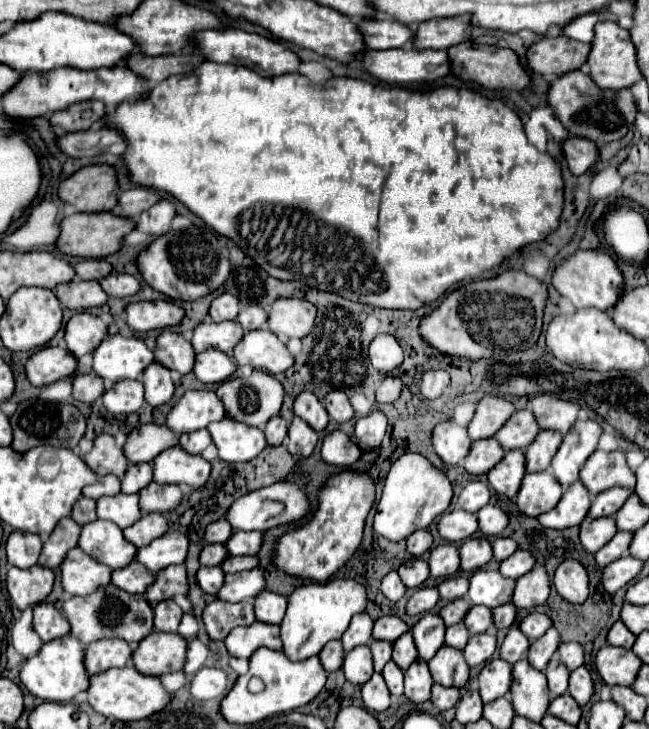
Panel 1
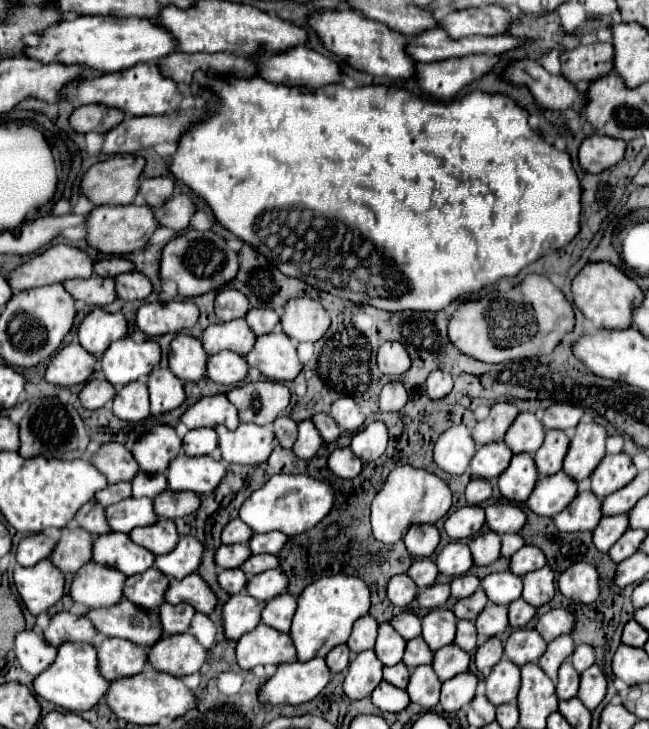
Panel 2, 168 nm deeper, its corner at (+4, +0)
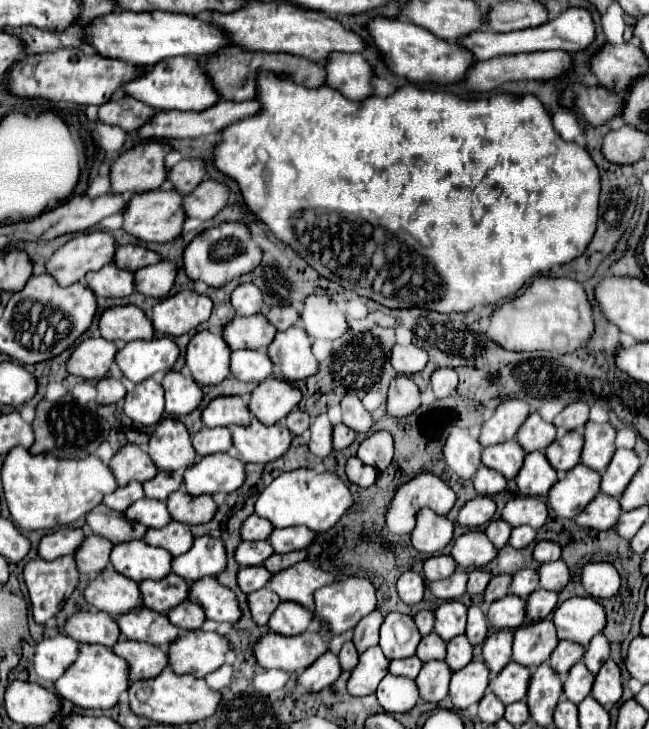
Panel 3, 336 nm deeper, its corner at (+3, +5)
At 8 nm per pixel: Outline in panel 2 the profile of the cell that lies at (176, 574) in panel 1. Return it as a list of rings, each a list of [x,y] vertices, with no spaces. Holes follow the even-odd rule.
[[[192,573],[184,579],[172,579],[170,587],[166,589],[166,599],[172,605],[188,603],[200,613],[210,613],[216,605],[214,593],[208,589],[208,585],[200,579],[200,575]]]

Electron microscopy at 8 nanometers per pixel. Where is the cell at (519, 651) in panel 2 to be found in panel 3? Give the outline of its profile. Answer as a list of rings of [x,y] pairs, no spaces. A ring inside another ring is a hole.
[[[551,618],[525,624],[515,630],[513,660],[527,668],[535,668],[549,660],[557,644],[559,644],[559,638]]]

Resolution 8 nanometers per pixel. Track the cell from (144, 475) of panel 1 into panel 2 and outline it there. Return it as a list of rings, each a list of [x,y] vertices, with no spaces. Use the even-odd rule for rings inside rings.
[[[138,471],[136,479],[132,481],[132,495],[134,497],[156,497],[166,489],[166,475],[164,473],[144,473]]]

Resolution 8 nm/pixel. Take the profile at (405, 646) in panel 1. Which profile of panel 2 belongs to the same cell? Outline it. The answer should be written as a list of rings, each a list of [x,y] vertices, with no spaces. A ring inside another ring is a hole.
[[[416,637],[416,639],[410,639],[406,643],[406,651],[404,651],[404,659],[402,663],[412,671],[414,667],[418,665],[424,665],[424,663],[432,663],[432,651],[428,649],[428,645],[424,643],[422,637]]]

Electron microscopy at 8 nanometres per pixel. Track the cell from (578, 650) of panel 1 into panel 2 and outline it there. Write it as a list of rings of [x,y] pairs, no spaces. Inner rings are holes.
[[[576,645],[574,655],[570,655],[570,663],[578,673],[582,673],[594,663],[594,649],[590,645]]]

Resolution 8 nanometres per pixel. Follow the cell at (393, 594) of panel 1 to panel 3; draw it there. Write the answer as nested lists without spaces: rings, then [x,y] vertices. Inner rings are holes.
[[[417,572],[401,574],[401,578],[397,580],[397,592],[399,592],[399,598],[405,604],[421,602],[423,594],[425,594],[425,580],[423,580],[423,576],[417,574]]]

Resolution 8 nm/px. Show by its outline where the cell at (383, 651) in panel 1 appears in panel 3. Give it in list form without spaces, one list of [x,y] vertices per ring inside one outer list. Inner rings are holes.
[[[391,612],[381,626],[381,650],[389,660],[413,656],[419,646],[421,634],[413,622],[413,616]]]

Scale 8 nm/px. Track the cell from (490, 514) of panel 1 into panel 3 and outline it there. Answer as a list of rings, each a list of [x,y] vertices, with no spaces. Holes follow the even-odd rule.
[[[513,498],[505,504],[503,508],[503,518],[511,522],[511,526],[531,526],[531,528],[541,528],[547,522],[547,504],[541,498]]]

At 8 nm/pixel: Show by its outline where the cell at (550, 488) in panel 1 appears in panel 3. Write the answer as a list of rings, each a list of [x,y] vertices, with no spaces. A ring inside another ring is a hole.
[[[577,464],[549,492],[549,504],[561,518],[575,518],[599,494],[601,474]]]

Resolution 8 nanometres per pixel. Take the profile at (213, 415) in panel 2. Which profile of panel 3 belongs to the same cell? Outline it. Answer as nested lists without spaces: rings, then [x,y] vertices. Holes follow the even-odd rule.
[[[221,396],[215,398],[203,410],[203,422],[209,428],[215,426],[249,426],[251,412],[247,410],[247,400],[241,396]]]

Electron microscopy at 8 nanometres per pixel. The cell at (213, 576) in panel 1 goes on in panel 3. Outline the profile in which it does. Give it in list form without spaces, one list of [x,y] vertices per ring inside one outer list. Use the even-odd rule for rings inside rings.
[[[251,566],[251,568],[239,570],[237,582],[245,594],[251,594],[251,592],[263,588],[269,582],[269,578],[273,578],[273,574],[269,570],[265,570],[265,566]]]

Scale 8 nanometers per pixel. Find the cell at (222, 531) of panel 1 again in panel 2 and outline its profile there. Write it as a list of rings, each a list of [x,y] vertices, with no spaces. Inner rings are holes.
[[[232,519],[224,529],[222,529],[222,543],[230,545],[230,543],[246,543],[246,539],[250,539],[252,531],[250,527],[246,527],[246,523],[242,523],[240,519]]]

